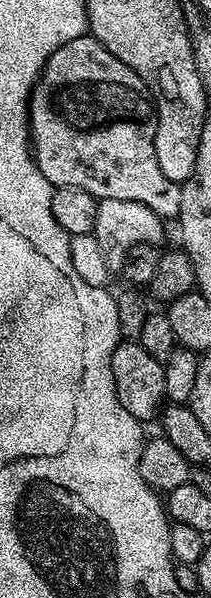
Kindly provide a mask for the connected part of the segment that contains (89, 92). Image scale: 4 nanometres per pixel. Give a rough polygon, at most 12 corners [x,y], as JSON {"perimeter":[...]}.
{"perimeter":[[95,37],[49,55],[27,107],[55,189],[178,218],[141,75]]}

